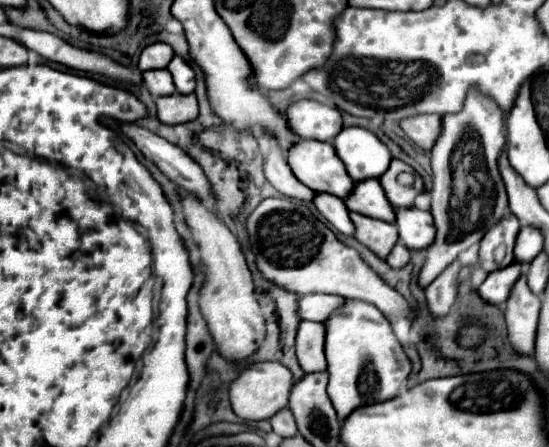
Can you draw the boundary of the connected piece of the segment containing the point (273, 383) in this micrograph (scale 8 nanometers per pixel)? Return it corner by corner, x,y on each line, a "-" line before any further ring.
254,363
242,371
242,375
230,385
230,403
234,413
246,421
264,421
288,407
294,377
282,363

